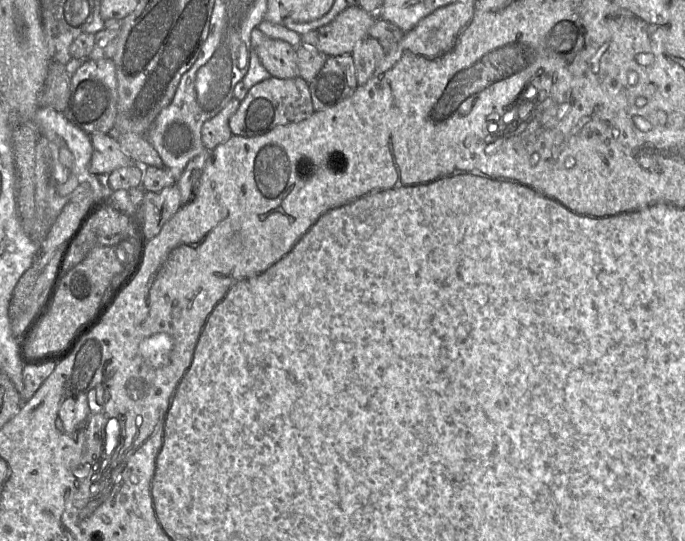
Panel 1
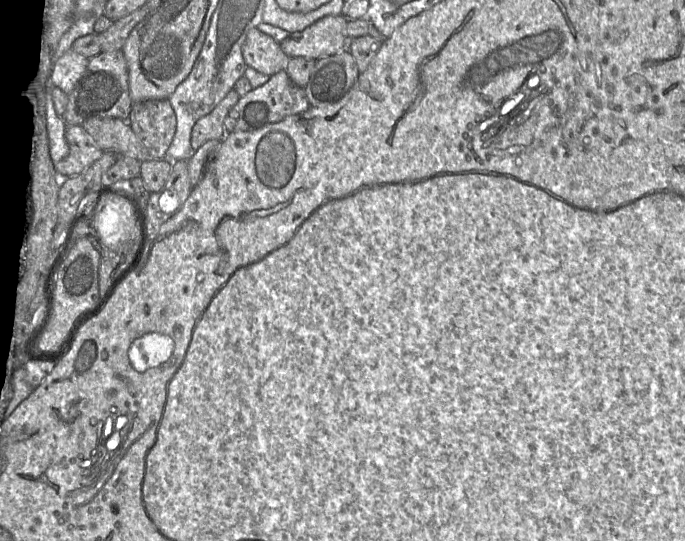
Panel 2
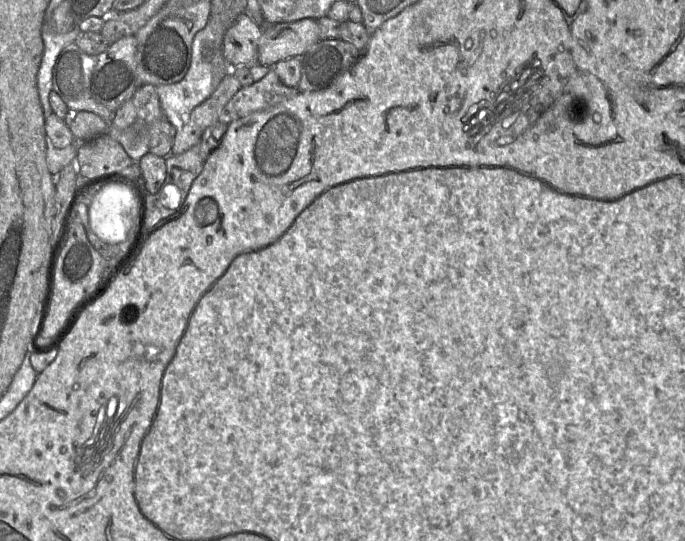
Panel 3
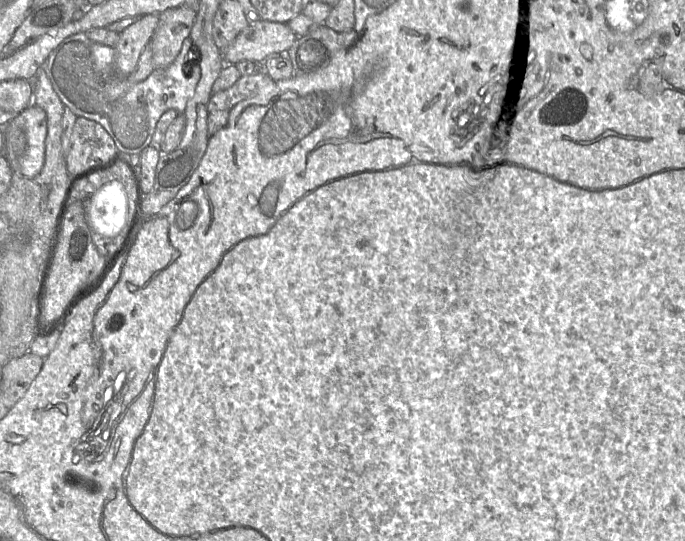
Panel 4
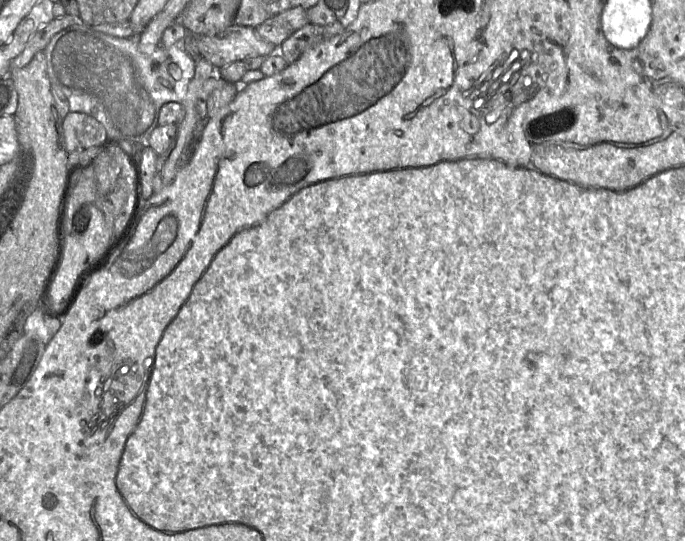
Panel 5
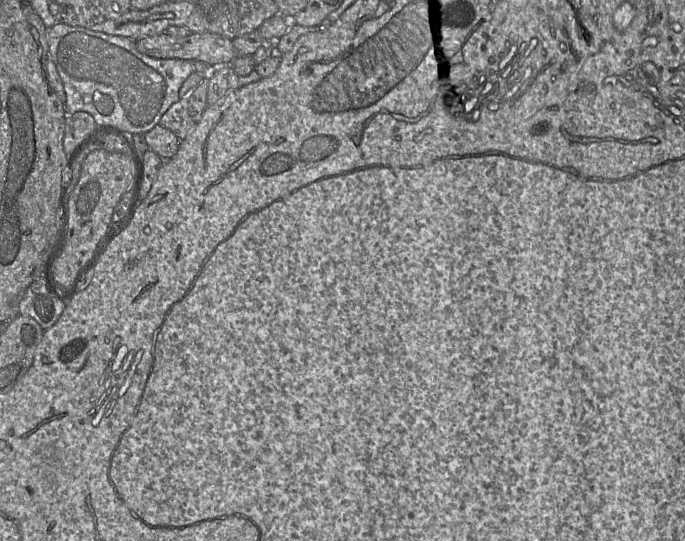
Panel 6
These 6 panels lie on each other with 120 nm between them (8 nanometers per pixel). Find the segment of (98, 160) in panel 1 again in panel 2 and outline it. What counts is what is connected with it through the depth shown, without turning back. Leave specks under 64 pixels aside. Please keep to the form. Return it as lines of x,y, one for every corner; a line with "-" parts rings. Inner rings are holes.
68,124
65,136
70,151
68,156
57,164
57,171
61,177
79,175
102,157
104,151
81,125

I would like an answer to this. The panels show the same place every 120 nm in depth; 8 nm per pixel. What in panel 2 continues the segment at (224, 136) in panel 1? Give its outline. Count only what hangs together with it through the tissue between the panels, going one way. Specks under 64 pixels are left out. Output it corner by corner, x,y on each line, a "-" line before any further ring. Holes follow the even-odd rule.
233,88
209,114
201,117
195,123
191,132
193,151
198,150
209,140
222,140
224,138
226,133
224,120
239,98
239,94

